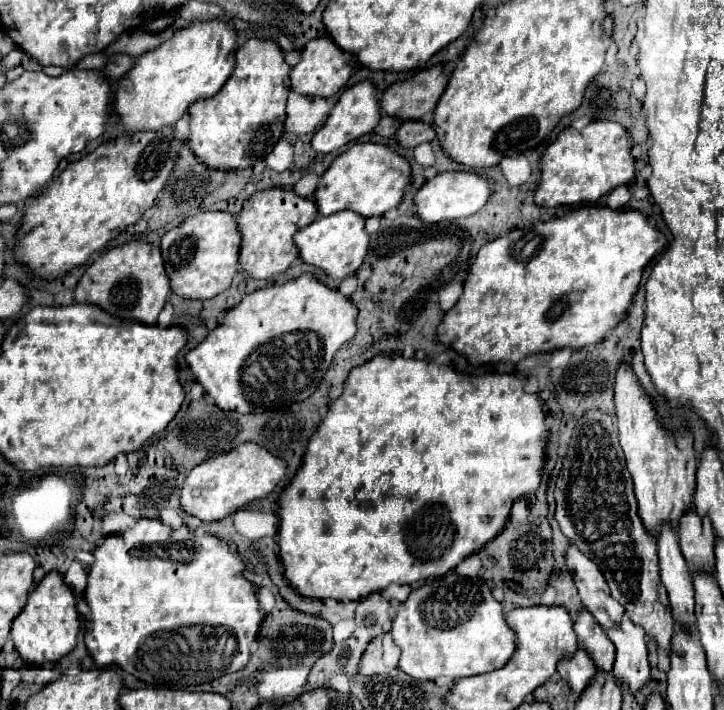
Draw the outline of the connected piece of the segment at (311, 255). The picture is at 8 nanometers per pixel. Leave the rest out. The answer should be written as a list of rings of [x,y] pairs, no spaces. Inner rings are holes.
[[[339,211],[333,215],[321,215],[311,225],[303,227],[295,233],[295,243],[299,247],[299,257],[323,269],[327,275],[335,279],[345,279],[355,275],[355,271],[363,265],[369,249],[369,235],[365,231],[365,217],[355,211]]]

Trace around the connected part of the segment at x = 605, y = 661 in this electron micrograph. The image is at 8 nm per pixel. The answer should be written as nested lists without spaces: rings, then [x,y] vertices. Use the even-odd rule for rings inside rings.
[[[583,611],[581,617],[575,621],[575,633],[583,649],[593,659],[597,671],[611,673],[615,663],[615,647],[611,639],[607,639],[607,633],[601,629],[601,625],[593,619],[593,615]]]

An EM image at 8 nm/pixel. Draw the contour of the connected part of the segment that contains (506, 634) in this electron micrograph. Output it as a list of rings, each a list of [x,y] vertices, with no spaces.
[[[451,571],[411,591],[409,599],[401,603],[391,629],[395,645],[401,649],[399,669],[421,681],[435,681],[439,677],[461,679],[477,673],[487,673],[503,667],[515,653],[515,631],[507,625],[503,605],[495,601],[487,583],[479,577],[463,577]]]

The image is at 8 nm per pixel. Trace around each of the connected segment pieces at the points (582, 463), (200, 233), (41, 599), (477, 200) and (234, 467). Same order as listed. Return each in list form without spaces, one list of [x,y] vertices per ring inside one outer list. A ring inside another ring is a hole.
[[[587,411],[585,419],[579,419],[557,477],[555,501],[555,519],[563,535],[603,569],[611,595],[625,605],[627,617],[643,627],[645,635],[659,647],[671,651],[673,619],[667,591],[659,579],[657,543],[649,539],[637,515],[633,481],[621,455],[613,417],[603,415],[603,411]]]
[[[201,211],[187,217],[161,239],[165,271],[171,279],[171,289],[187,299],[211,299],[231,287],[239,271],[241,233],[237,219],[229,211]]]
[[[59,571],[47,573],[41,583],[29,593],[29,601],[23,609],[23,613],[13,621],[11,639],[15,643],[15,649],[19,651],[21,659],[27,665],[49,665],[59,661],[63,655],[67,655],[77,641],[79,633],[79,613],[77,613],[77,597],[75,593],[65,585]]]
[[[445,171],[429,179],[415,195],[415,215],[427,223],[439,223],[443,219],[469,217],[483,209],[491,197],[491,183],[473,171]]]
[[[243,443],[223,455],[205,459],[189,473],[181,491],[181,507],[189,515],[195,515],[203,521],[225,519],[243,505],[269,495],[281,483],[285,471],[287,463],[283,459],[271,455],[269,451],[265,451],[265,447],[259,447],[257,443]]]

